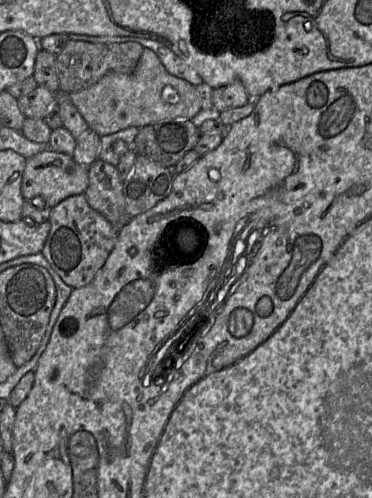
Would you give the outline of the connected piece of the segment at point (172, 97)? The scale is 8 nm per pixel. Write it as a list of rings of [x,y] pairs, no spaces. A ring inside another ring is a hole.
[[[144,48],[132,73],[108,73],[94,85],[72,92],[69,97],[89,129],[100,137],[129,127],[142,128],[163,120],[192,120],[203,109],[196,86],[172,75],[150,48]]]

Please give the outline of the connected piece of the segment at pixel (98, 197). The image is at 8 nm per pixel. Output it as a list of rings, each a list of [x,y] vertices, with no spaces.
[[[98,159],[89,166],[88,172],[89,184],[84,192],[87,203],[116,230],[121,229],[133,217],[126,208],[123,180],[117,167]]]

